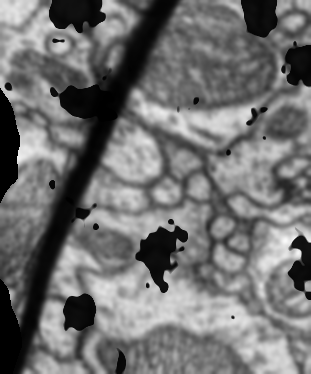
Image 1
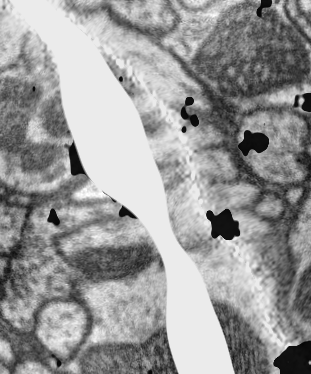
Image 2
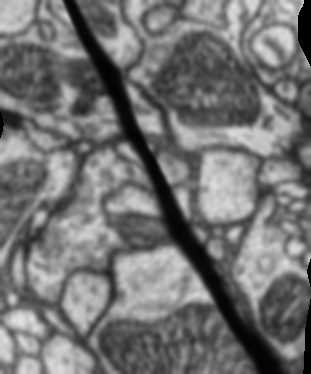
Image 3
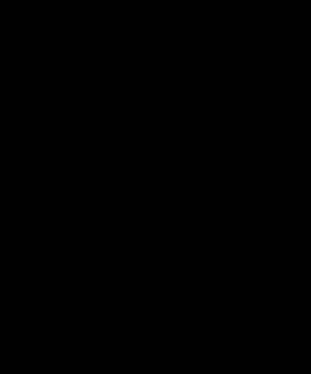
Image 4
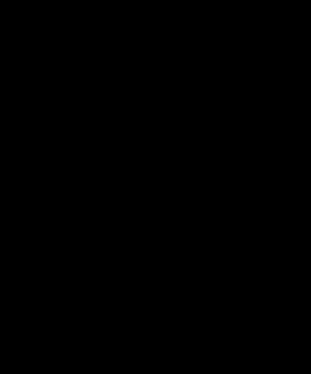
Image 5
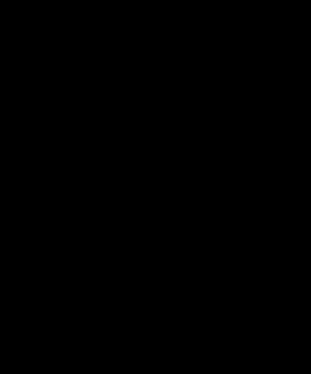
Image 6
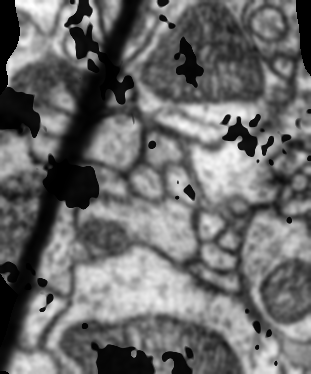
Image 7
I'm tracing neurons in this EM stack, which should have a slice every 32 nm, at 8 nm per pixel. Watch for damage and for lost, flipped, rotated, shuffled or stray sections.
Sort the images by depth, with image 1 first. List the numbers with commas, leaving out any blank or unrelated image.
1, 7, 3, 2

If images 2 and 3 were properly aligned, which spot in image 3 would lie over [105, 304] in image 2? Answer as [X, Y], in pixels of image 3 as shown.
[128, 276]

